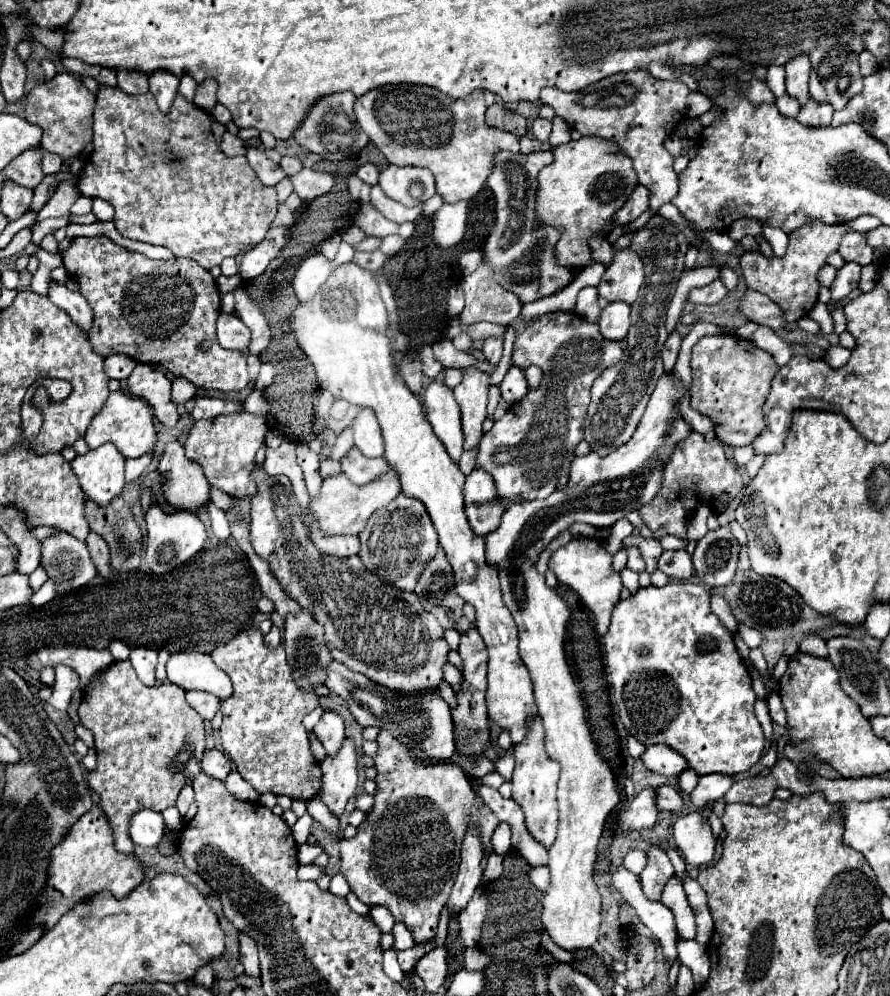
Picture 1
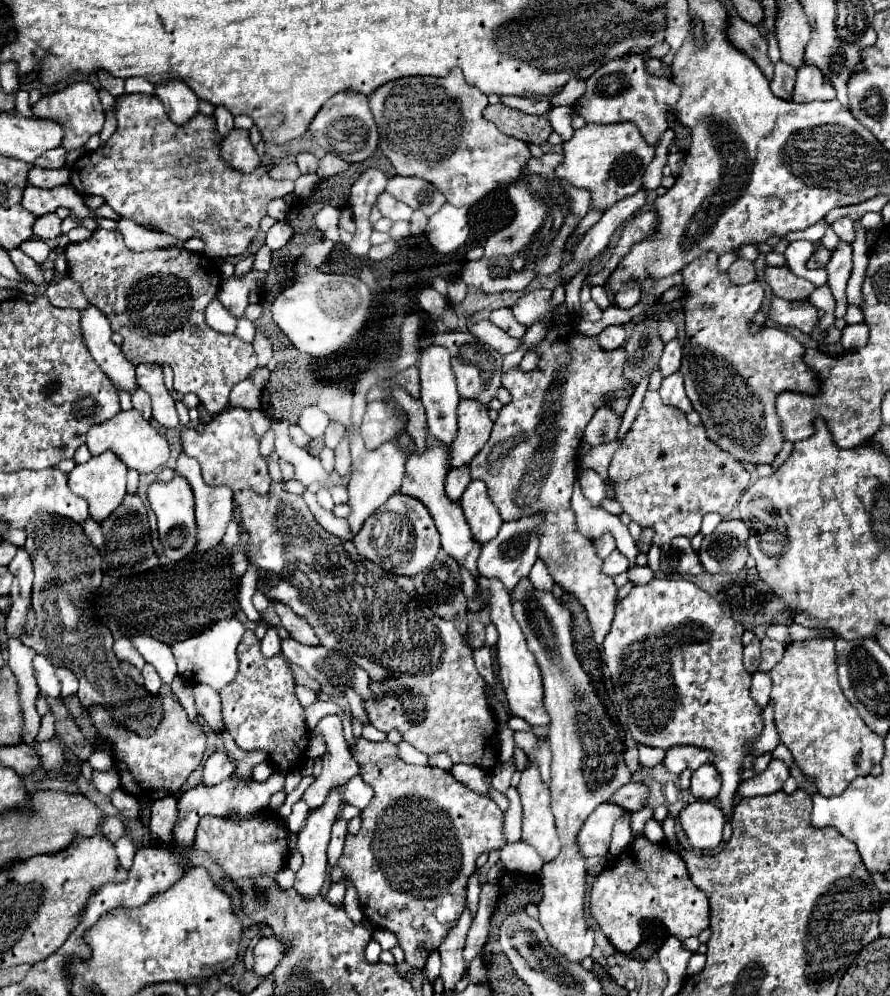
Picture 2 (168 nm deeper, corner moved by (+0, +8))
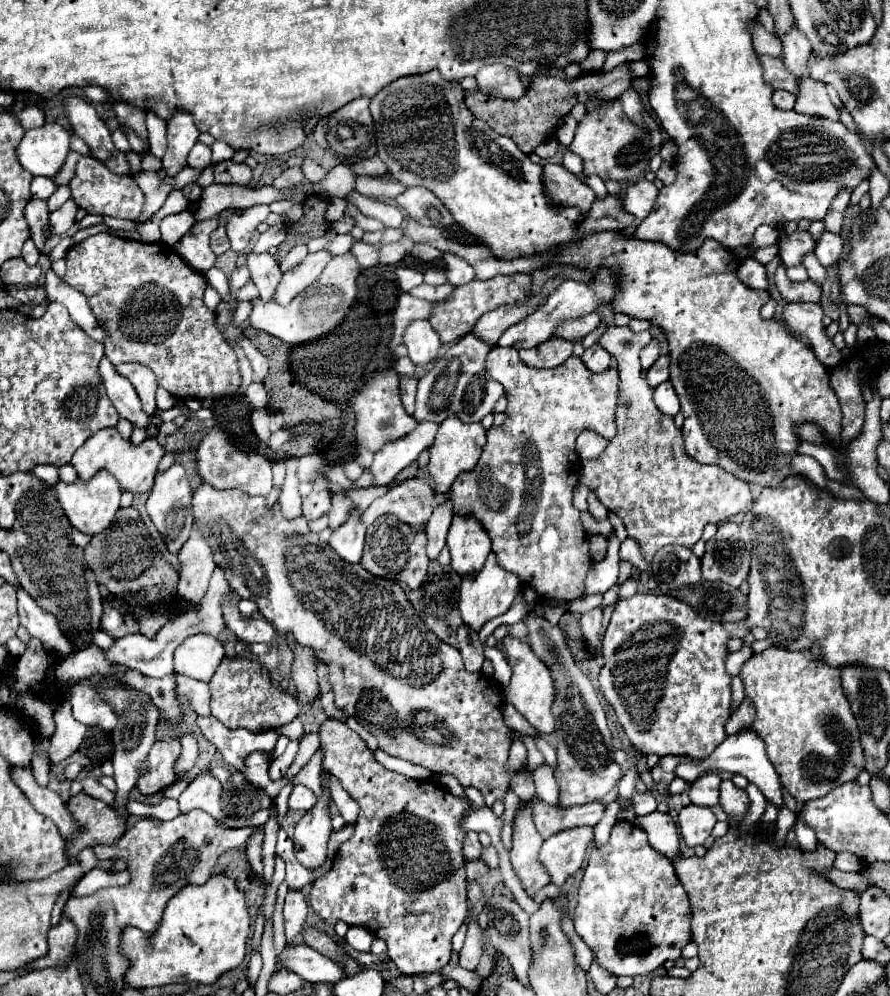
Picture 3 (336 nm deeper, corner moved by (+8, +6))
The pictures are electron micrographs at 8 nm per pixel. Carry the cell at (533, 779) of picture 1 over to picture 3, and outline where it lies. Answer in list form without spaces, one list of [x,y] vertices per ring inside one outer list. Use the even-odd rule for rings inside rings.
[[[525,803],[517,811],[517,819],[515,819],[511,865],[529,897],[535,897],[535,893],[549,883],[549,875],[545,875],[545,871],[541,871],[541,865],[537,863],[541,843],[543,839],[533,827],[529,803]]]

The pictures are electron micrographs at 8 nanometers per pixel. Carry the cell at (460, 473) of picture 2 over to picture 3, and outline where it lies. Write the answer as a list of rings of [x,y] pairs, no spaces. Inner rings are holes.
[[[441,503],[441,507],[437,507],[437,511],[433,511],[425,533],[427,533],[427,557],[431,561],[435,561],[441,553],[441,549],[445,547],[445,539],[447,539],[447,531],[451,527],[451,515],[449,515],[449,503]]]

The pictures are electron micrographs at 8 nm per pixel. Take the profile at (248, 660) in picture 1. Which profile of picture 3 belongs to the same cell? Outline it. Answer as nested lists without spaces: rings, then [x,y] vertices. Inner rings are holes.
[[[225,657],[223,663],[217,667],[213,679],[209,681],[209,687],[211,687],[211,713],[229,729],[245,727],[253,733],[257,733],[259,729],[279,729],[291,723],[299,713],[297,699],[273,687],[267,669],[249,659]]]

